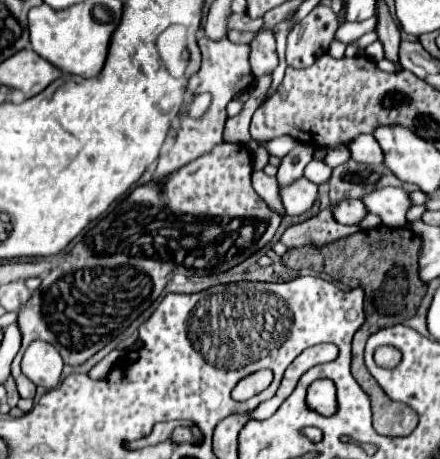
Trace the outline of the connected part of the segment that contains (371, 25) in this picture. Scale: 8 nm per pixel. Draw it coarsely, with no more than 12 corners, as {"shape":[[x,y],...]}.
{"shape":[[377,16],[363,22],[345,22],[335,40],[345,44],[375,30]]}

